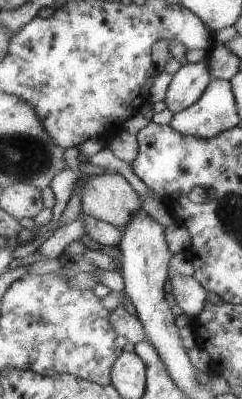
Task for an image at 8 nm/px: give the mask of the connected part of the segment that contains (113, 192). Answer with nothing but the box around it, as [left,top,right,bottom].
[82,175,143,232]

